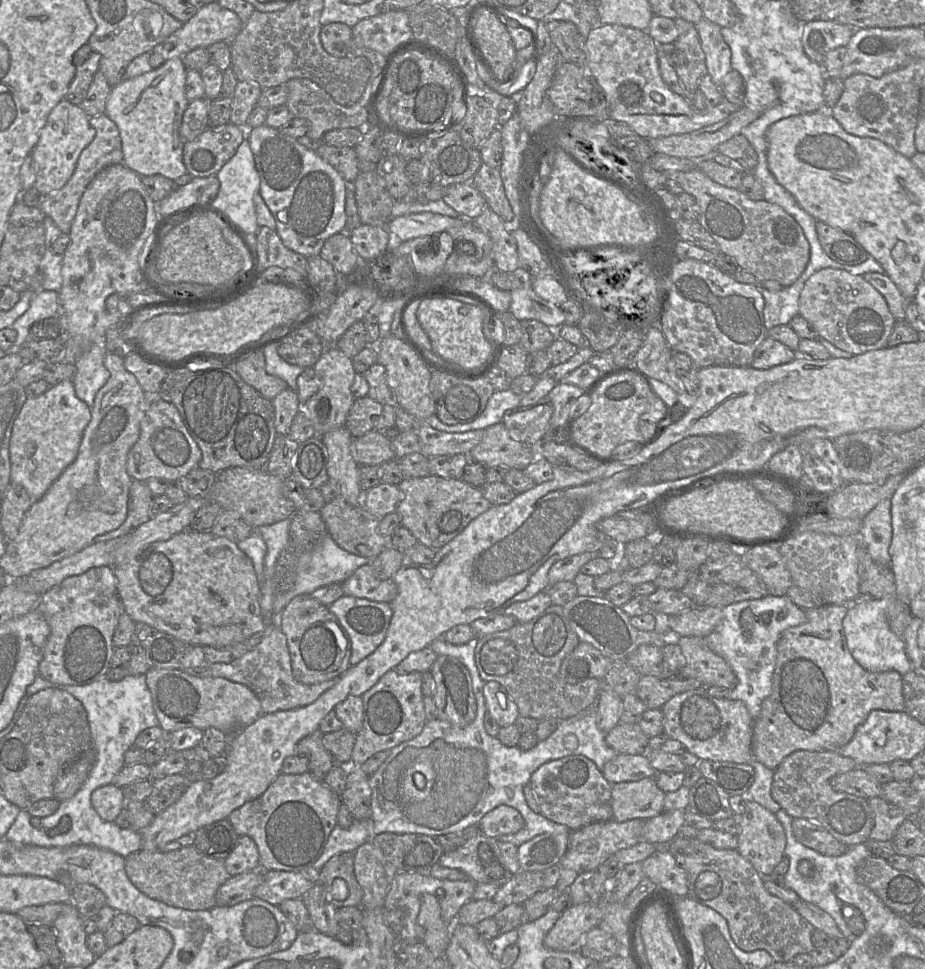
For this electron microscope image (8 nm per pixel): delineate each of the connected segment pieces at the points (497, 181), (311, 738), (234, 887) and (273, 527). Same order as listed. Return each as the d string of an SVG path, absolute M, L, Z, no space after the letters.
M482 163L472 179L472 184L484 196L491 208L504 223L514 219L514 212L506 197L499 168Z
M317 730L302 738L296 745L298 756L308 759L309 772L318 780L323 781L331 768L337 764L332 754L324 747L323 733Z
M261 869L230 876L216 893L216 906L233 906L254 898L255 889L262 883Z
M287 518L254 529L263 538L267 546L263 570L265 579L273 578L276 562L288 547L290 522L290 518Z

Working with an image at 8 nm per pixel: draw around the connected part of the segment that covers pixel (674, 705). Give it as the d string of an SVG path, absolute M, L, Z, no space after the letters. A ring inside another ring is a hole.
M705 687L673 695L661 708L663 712L663 734L679 741L685 750L700 760L750 763L753 759L752 737L754 719L745 704L740 700L715 698L707 693Z

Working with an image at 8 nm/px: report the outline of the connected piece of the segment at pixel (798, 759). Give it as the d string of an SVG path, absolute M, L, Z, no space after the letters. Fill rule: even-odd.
M795 751L774 770L772 798L793 819L811 820L847 846L865 843L874 826L873 812L868 799L835 791L830 785L834 776L857 767L858 764L852 758L837 751Z

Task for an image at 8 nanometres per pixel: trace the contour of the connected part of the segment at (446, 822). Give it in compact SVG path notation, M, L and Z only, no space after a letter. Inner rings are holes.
M441 637L433 641L429 648L437 655L447 655L458 659L468 669L477 704L476 717L466 727L458 727L439 718L426 721L419 735L391 749L390 755L369 777L373 835L395 833L437 837L448 833L460 833L471 826L478 826L486 813L500 805L507 805L518 810L525 825L523 829L514 834L498 836L498 841L524 843L543 833L570 832L567 826L555 823L543 815L533 812L525 800L523 790L529 784L532 774L546 762L571 755L583 755L592 760L602 772L604 765L617 755L617 752L607 744L606 733L601 731L596 723L596 702L578 715L558 721L557 727L551 735L547 739L539 741L532 749L523 751L518 745L508 747L502 744L499 738L490 736L484 727L486 704L483 686L485 681L480 677L476 666L474 643L453 645ZM568 734L574 734L578 739L575 749L568 749L564 746L563 739Z

